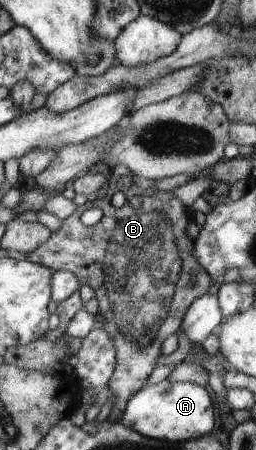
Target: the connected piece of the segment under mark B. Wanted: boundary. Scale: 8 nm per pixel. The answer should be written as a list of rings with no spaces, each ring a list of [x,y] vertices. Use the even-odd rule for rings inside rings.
[[[109,177],[108,182],[109,189],[103,198],[79,205],[71,216],[62,220],[57,230],[51,231],[43,244],[25,254],[32,263],[42,263],[54,271],[71,271],[81,286],[87,284],[95,291],[95,298],[98,300],[97,314],[103,314],[103,320],[98,325],[108,332],[116,350],[116,365],[108,384],[113,406],[107,421],[119,423],[127,401],[138,390],[143,390],[147,382],[151,382],[151,374],[155,374],[159,358],[163,358],[163,346],[167,346],[167,338],[171,338],[171,334],[179,334],[187,309],[194,300],[208,292],[213,279],[202,269],[198,259],[191,256],[191,240],[185,234],[189,216],[180,199],[173,198],[165,191],[148,196],[129,177]],[[116,192],[125,196],[123,206],[119,208],[111,203],[111,197]],[[137,196],[142,196],[142,204],[135,208],[131,202]],[[90,208],[101,208],[103,216],[95,225],[85,226],[81,223],[80,216]]]

